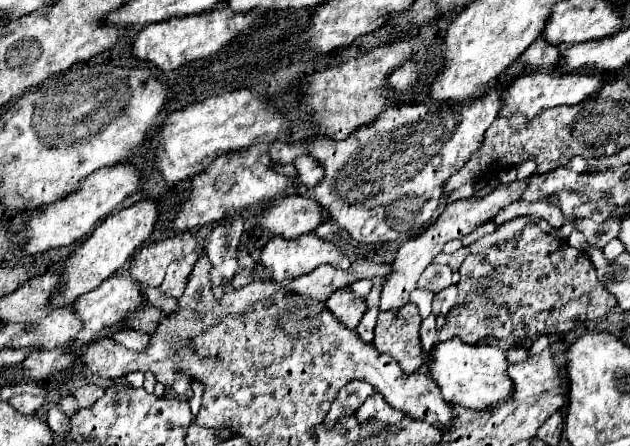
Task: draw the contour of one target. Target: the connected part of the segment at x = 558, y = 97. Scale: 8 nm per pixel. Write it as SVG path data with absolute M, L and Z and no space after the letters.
M544 70L526 74L526 76L518 76L514 82L510 82L510 86L504 90L504 106L500 108L500 116L510 118L514 114L522 114L526 118L534 118L536 114L540 114L546 108L552 106L562 106L562 104L578 104L584 98L588 98L590 94L598 92L602 86L602 78L600 76L590 76L590 74L562 74L562 76L554 76L548 74Z

